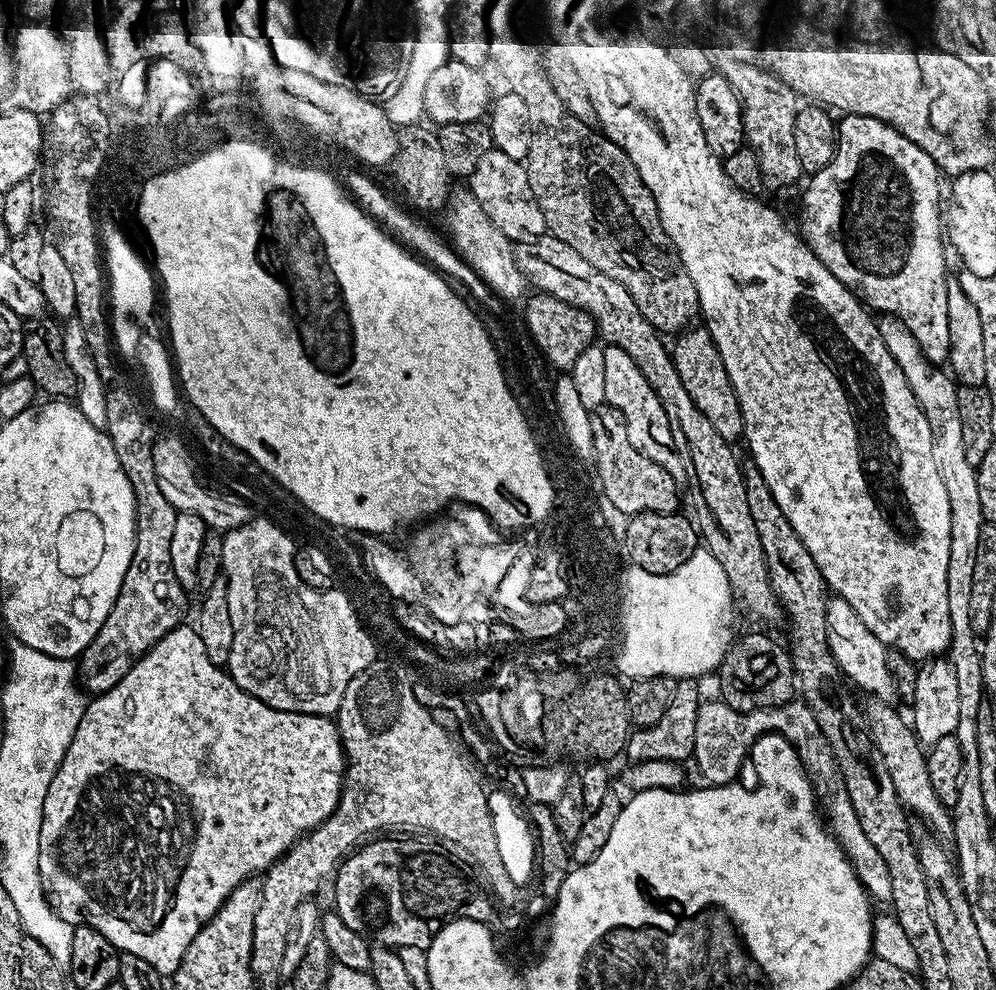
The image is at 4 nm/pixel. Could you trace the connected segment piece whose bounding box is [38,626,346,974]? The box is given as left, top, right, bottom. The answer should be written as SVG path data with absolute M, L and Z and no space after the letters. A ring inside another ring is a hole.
M181 626L170 630L170 634L157 642L137 664L133 664L114 687L87 701L78 730L74 730L74 738L50 782L44 803L38 842L38 874L42 878L44 897L66 922L73 926L88 924L98 930L98 934L106 934L106 938L120 952L146 958L146 962L150 962L150 966L161 974L175 974L200 925L220 909L224 899L243 880L267 870L301 836L318 827L336 809L340 790L344 787L345 771L346 753L340 743L340 730L335 719L283 712L263 704L250 693L242 691L221 665L210 662L206 646L202 646L202 638L195 627Z

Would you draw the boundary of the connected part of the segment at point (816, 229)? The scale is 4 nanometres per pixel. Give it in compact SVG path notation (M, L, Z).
M845 115L838 124L838 143L836 153L832 156L832 161L825 168L811 173L808 189L804 192L804 208L808 211L808 236L806 243L812 252L821 262L856 296L856 299L863 302L873 313L885 312L888 316L897 316L904 323L903 331L918 342L922 354L932 364L943 365L948 358L950 350L950 322L946 318L946 298L948 297L948 268L944 265L944 244L946 248L946 236L940 233L942 228L942 212L940 216L940 180L942 173L937 168L930 154L926 154L914 142L910 142L898 130L894 130L888 124L884 124L878 118L869 116L849 116Z

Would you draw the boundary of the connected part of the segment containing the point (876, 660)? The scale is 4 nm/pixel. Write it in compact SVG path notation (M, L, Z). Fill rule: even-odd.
M839 598L829 599L826 610L826 630L828 631L828 644L832 647L832 656L836 665L840 667L841 673L849 681L853 680L864 692L869 692L869 697L892 702L897 699L896 687L892 681L892 675L888 669L888 652L886 645L854 614L854 610L845 600Z

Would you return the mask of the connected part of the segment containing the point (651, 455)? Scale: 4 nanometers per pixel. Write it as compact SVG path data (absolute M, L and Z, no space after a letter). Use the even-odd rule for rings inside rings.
M611 346L604 348L603 357L606 373L606 404L616 409L624 419L630 443L642 454L649 465L659 471L668 471L677 482L683 481L686 469L678 450L674 446L674 438L670 434L670 422L666 418L666 410L662 410L662 402L658 402L658 394L654 390L632 358L621 348Z

